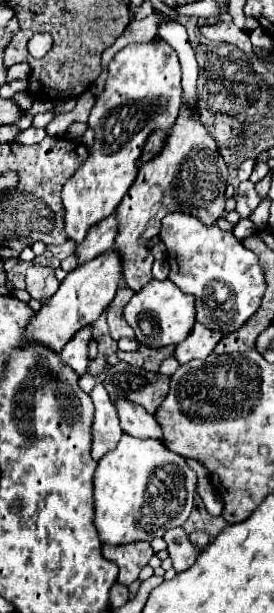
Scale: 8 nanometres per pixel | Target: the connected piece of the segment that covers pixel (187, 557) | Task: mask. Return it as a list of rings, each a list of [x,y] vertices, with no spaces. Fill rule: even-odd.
[[[169,529],[163,535],[163,539],[167,543],[167,553],[177,573],[189,569],[201,553],[201,549],[195,543],[189,543],[189,535],[183,529]]]

